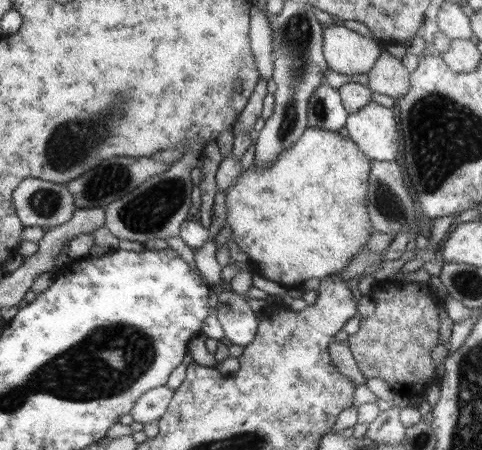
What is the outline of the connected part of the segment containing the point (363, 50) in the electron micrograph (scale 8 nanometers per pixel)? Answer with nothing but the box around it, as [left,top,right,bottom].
[323,25,382,75]

